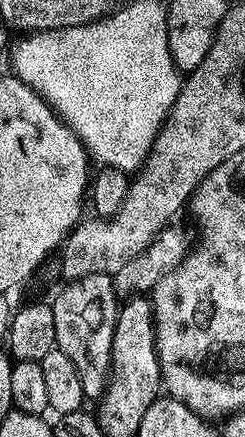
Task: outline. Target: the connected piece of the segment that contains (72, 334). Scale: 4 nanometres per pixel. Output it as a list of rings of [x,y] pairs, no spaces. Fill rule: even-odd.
[[[89,274],[87,278],[74,280],[51,300],[55,314],[55,338],[57,348],[75,362],[79,370],[79,382],[83,382],[83,394],[86,401],[100,401],[109,385],[111,371],[111,346],[115,338],[115,322],[119,297],[113,277],[107,274]]]

